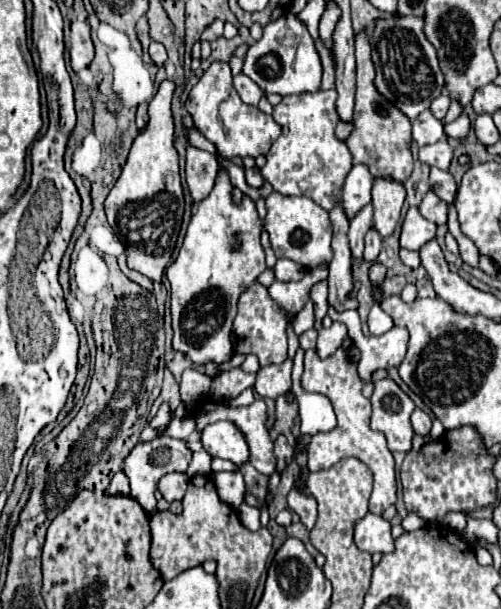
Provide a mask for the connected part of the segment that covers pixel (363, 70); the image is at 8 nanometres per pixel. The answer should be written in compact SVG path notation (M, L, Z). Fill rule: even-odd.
M363 31L355 35L355 55L357 55L357 93L355 93L355 111L353 111L355 129L345 139L353 155L353 165L357 163L367 165L373 179L393 179L397 183L405 183L405 179L413 171L411 121L377 91L373 81L375 65L371 61L371 45Z

